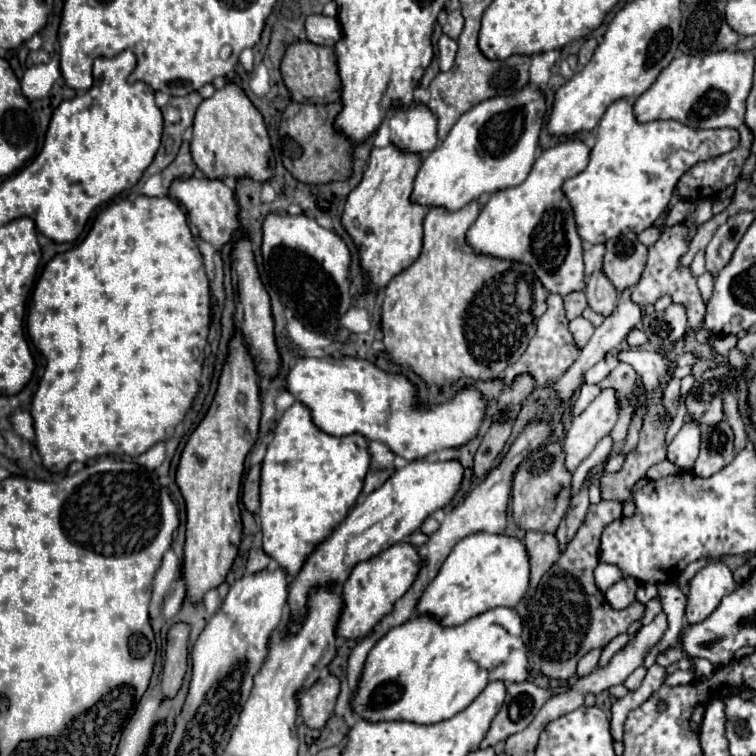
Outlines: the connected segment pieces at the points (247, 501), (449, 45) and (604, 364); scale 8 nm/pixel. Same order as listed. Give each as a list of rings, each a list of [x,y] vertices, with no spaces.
[[[253,464],[243,484],[243,504],[253,514],[259,510],[259,472],[261,472],[261,464]]]
[[[443,34],[439,38],[439,66],[441,66],[441,70],[449,70],[453,66],[455,54],[457,54],[457,42]]]
[[[609,352],[603,360],[599,360],[593,368],[589,368],[589,370],[585,372],[585,382],[589,382],[589,384],[599,384],[617,364],[619,364],[619,360],[615,358],[613,352]]]

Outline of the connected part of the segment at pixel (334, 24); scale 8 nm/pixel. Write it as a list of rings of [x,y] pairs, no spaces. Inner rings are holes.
[[[309,16],[305,22],[305,30],[307,30],[307,38],[313,44],[321,44],[321,46],[335,46],[341,38],[341,24],[337,18],[329,18],[329,16]]]

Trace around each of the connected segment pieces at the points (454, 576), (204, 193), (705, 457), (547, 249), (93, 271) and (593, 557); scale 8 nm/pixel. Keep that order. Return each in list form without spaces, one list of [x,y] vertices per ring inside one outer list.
[[[471,534],[447,556],[439,574],[423,592],[417,610],[437,616],[443,626],[457,626],[497,606],[515,608],[529,590],[529,576],[531,560],[523,540],[507,534]]]
[[[189,178],[189,180],[175,180],[171,184],[171,196],[179,198],[179,202],[185,206],[187,216],[189,216],[189,224],[195,226],[199,230],[201,240],[209,242],[213,248],[221,250],[225,244],[233,242],[233,232],[239,230],[239,204],[235,200],[233,190],[221,182],[221,180],[197,180],[197,178]]]
[[[727,420],[715,426],[703,426],[701,452],[697,458],[697,476],[711,478],[733,460],[733,430]]]
[[[577,138],[543,150],[523,184],[499,190],[489,198],[475,224],[469,228],[467,242],[481,254],[527,262],[549,292],[565,296],[585,290],[581,238],[577,234],[573,208],[561,186],[589,164],[589,152],[589,146]]]
[[[135,196],[133,200],[129,198],[114,200],[107,205],[107,208],[103,208],[97,214],[87,238],[73,250],[57,254],[43,268],[39,282],[33,290],[33,304],[27,316],[27,330],[29,330],[33,344],[47,358],[45,374],[39,382],[39,388],[31,404],[31,416],[33,416],[33,426],[35,426],[35,446],[43,458],[43,466],[51,472],[65,472],[65,468],[75,460],[87,462],[89,458],[103,456],[103,454],[139,456],[145,450],[149,450],[155,442],[171,438],[175,434],[175,426],[185,418],[185,412],[191,408],[193,398],[199,390],[209,322],[211,322],[209,280],[205,274],[203,256],[195,244],[195,238],[187,224],[187,216],[181,210],[181,206],[173,202],[169,196],[159,196],[159,198]]]
[[[601,500],[599,504],[591,504],[587,510],[587,518],[577,530],[575,538],[567,544],[561,558],[551,566],[551,570],[539,582],[535,594],[529,602],[529,640],[527,650],[529,658],[541,668],[541,672],[549,678],[569,680],[575,676],[577,662],[593,648],[605,646],[617,634],[627,632],[627,628],[641,620],[645,614],[645,606],[641,602],[633,602],[633,608],[613,610],[603,592],[593,582],[593,570],[599,564],[599,536],[607,524],[619,518],[623,512],[623,502],[619,500]]]

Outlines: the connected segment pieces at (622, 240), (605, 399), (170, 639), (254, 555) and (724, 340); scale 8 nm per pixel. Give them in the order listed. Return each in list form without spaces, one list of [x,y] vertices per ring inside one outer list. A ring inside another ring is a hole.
[[[627,232],[623,236],[611,238],[605,242],[605,248],[603,272],[609,276],[613,286],[621,292],[637,284],[647,262],[647,246],[639,242],[637,234]]]
[[[605,388],[579,416],[575,416],[563,444],[567,452],[565,466],[569,470],[575,470],[577,464],[591,454],[595,444],[613,430],[619,410],[621,404],[615,388]]]
[[[175,624],[167,636],[167,650],[165,650],[165,666],[163,666],[163,680],[161,680],[161,694],[165,700],[171,700],[181,690],[185,672],[187,672],[187,640],[189,640],[189,626]]]
[[[253,548],[249,552],[249,560],[247,560],[247,572],[253,574],[253,572],[259,572],[263,568],[267,568],[271,562],[271,558],[263,552],[263,548]]]
[[[736,335],[718,336],[713,343],[713,360],[717,364],[726,362],[730,348],[736,346],[738,338]]]

